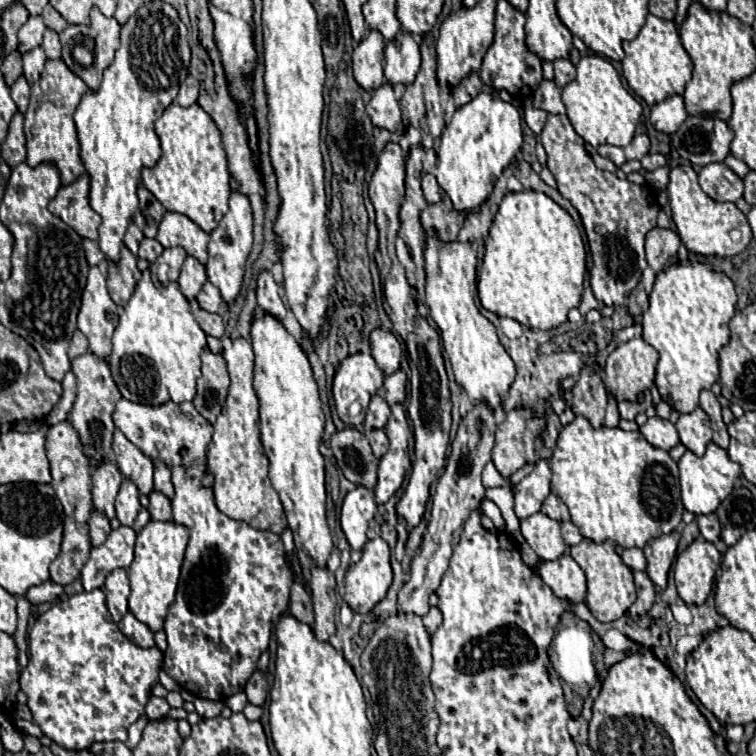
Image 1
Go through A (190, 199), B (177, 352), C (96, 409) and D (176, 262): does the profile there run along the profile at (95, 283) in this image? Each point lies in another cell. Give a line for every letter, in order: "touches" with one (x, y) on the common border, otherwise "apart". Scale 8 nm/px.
A: apart
B: touches (112, 332)
C: touches (98, 355)
D: apart

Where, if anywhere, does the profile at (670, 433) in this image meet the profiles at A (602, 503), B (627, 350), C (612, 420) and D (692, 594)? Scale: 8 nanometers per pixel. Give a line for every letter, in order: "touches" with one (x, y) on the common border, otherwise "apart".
A: touches (650, 442)
B: apart
C: apart
D: apart

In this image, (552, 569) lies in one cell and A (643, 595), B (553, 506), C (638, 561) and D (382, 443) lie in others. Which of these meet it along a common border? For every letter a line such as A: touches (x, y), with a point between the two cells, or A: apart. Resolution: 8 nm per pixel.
A: apart
B: apart
C: apart
D: apart

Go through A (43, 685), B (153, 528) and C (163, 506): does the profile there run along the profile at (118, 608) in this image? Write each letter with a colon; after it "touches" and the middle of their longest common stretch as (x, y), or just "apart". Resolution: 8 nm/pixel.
A: touches (107, 607)
B: touches (129, 589)
C: apart

